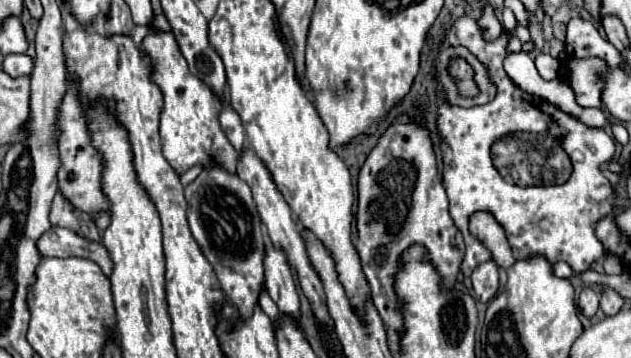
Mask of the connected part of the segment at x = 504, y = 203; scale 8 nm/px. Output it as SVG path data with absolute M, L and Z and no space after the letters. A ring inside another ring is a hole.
M458 17L446 33L446 41L450 45L466 47L488 71L490 81L496 85L496 97L486 105L474 105L470 109L450 105L446 95L438 95L438 135L440 135L440 149L442 149L442 183L450 201L450 217L454 219L456 227L464 235L466 241L466 255L462 261L464 277L470 277L474 267L490 261L492 253L488 247L478 239L472 237L468 229L468 221L472 213L486 211L492 213L494 219L504 227L508 243L516 259L524 259L530 253L544 255L550 263L566 261L574 271L586 271L590 265L604 255L602 243L594 235L594 225L598 219L608 215L614 207L614 189L610 181L602 175L601 164L609 161L590 161L586 149L580 149L580 143L590 143L590 127L586 127L576 117L560 111L552 103L534 97L522 91L504 71L504 59L508 57L508 35L502 33L498 39L488 41L482 35L478 19L474 17ZM542 117L548 121L556 121L562 129L566 129L566 137L560 139L560 145L572 159L572 175L564 185L552 187L518 187L508 185L502 181L498 171L492 165L490 145L510 131L542 131Z

